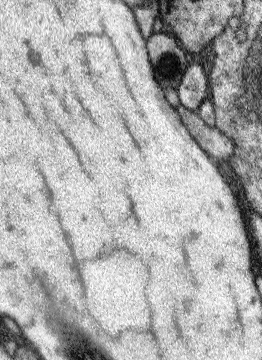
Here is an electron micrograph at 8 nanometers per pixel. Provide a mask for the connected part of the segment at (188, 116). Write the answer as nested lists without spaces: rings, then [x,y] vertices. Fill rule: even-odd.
[[[178,105],[175,108],[190,135],[215,162],[228,160],[234,153],[234,142],[216,127],[208,127],[197,114]]]

